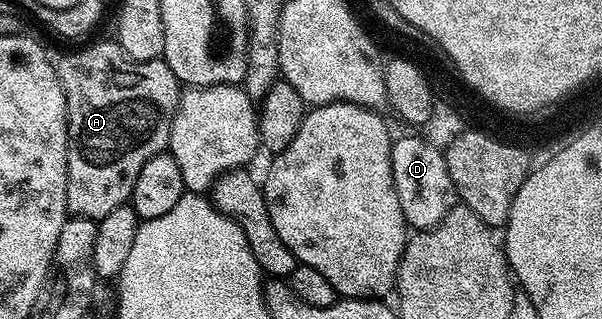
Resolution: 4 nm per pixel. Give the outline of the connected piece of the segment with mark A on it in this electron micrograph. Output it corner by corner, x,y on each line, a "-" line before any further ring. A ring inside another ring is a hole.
115,41
92,43
55,60
58,81
66,97
68,114
68,180
66,205
69,216
100,220
110,209
125,206
132,198
134,181
150,157
168,151
172,118
180,104
182,84
163,58
135,63

